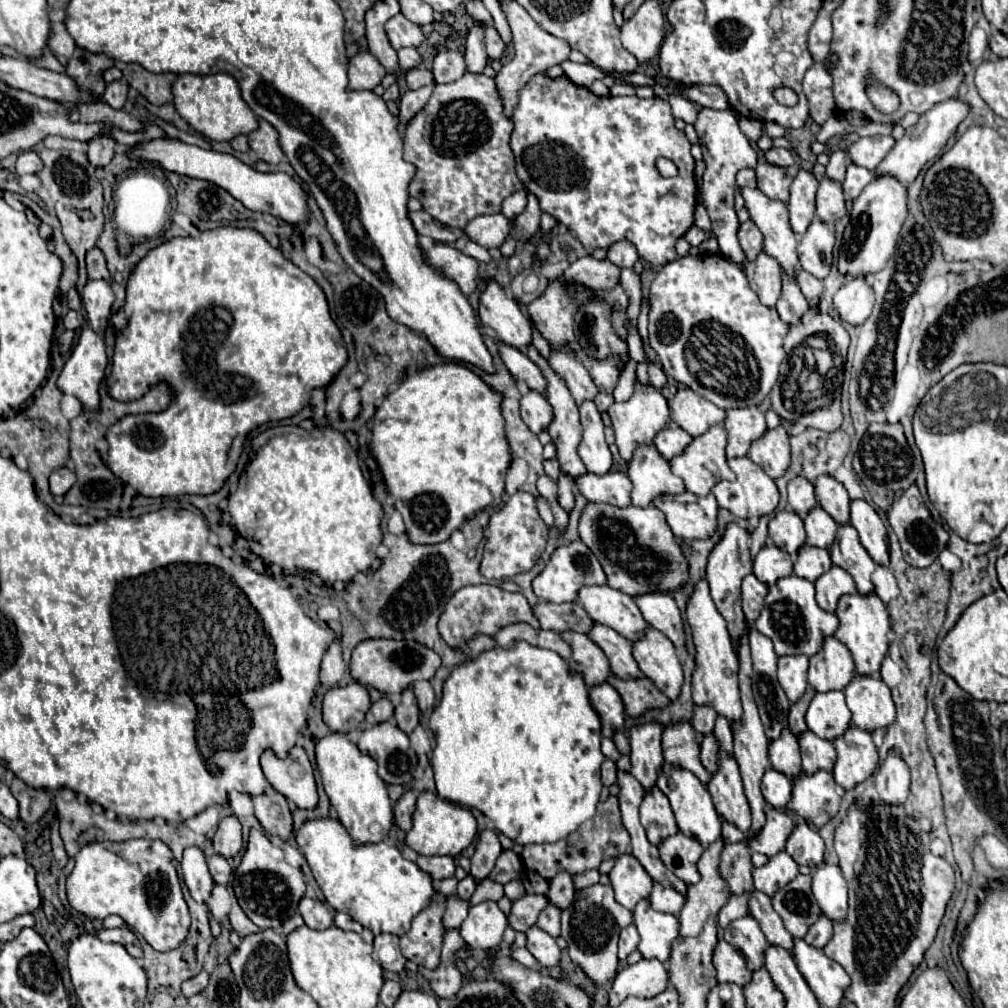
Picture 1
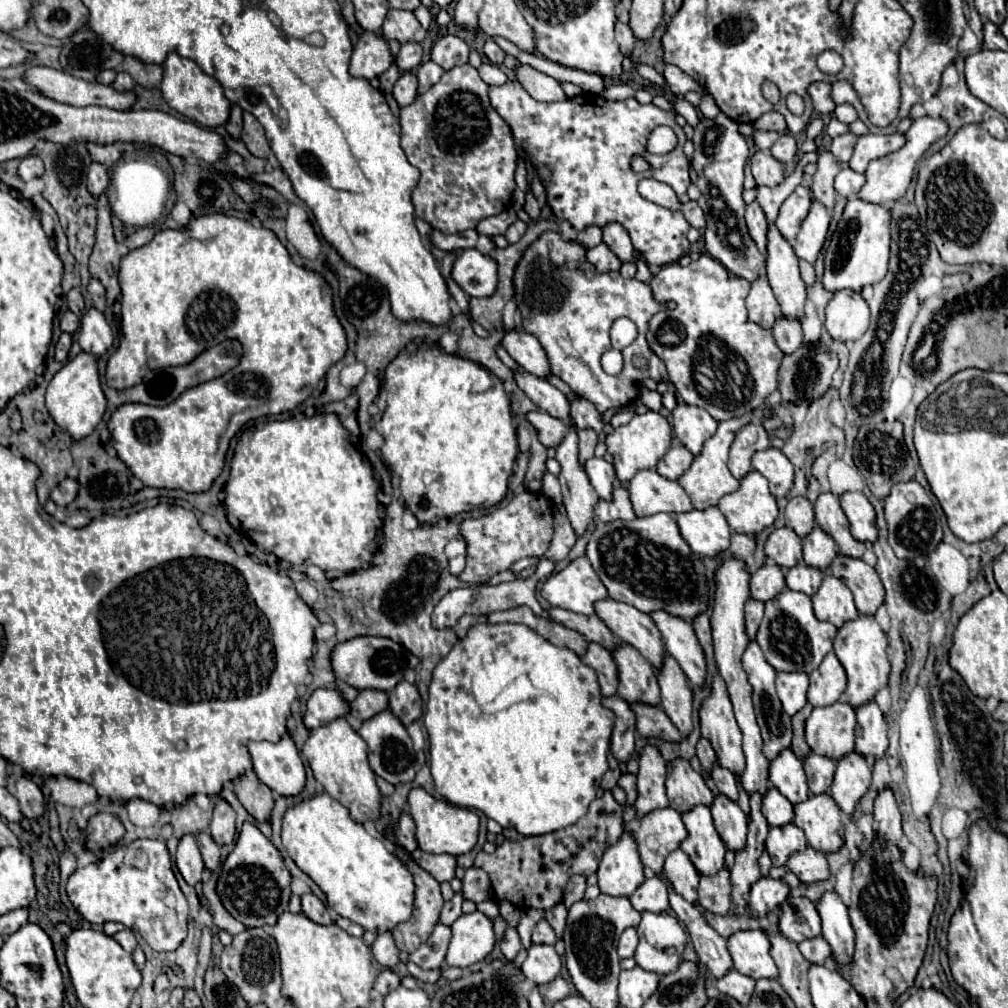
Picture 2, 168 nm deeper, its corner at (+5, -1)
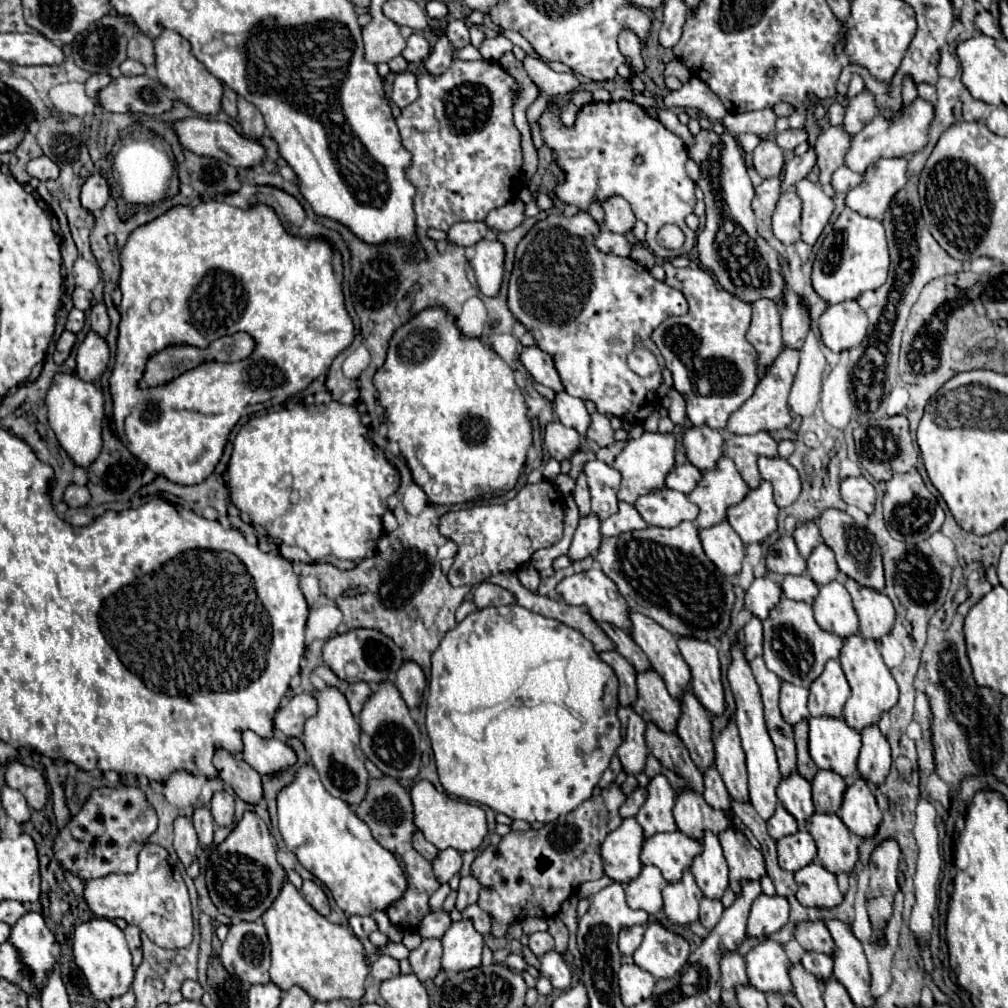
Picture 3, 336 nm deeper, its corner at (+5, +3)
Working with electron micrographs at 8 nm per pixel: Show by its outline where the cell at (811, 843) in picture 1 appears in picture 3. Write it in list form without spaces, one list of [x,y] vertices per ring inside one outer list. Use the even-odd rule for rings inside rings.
[[[812,863],[794,873],[798,883],[796,899],[804,907],[832,909],[842,903],[842,893],[836,883],[836,875],[828,873],[822,865]]]

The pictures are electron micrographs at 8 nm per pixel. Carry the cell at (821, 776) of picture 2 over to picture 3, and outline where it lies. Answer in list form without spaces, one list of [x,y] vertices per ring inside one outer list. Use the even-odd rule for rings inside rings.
[[[818,771],[812,781],[816,813],[838,813],[846,787],[846,781],[842,777],[836,777],[836,773]]]

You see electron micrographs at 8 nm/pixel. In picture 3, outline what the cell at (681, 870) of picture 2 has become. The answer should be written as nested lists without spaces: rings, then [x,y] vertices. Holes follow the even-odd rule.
[[[690,871],[676,885],[666,885],[664,889],[664,913],[674,925],[690,925],[698,919],[698,903],[702,893]]]

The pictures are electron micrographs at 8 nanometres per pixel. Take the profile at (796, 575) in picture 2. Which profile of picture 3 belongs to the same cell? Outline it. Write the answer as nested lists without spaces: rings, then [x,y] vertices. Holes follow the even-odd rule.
[[[806,575],[784,577],[782,593],[784,593],[784,597],[788,597],[792,601],[804,601],[804,603],[812,605],[816,595],[818,595],[818,585]]]

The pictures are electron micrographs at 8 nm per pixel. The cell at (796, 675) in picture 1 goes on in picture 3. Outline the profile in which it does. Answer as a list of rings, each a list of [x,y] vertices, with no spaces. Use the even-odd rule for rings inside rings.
[[[786,681],[782,683],[780,711],[782,711],[782,719],[786,723],[790,723],[794,727],[798,721],[810,719],[810,713],[806,709],[806,701],[808,701],[808,689],[798,687],[798,685],[788,685]]]

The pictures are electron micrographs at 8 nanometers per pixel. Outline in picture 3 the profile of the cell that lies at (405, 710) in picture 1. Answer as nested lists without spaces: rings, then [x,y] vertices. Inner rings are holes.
[[[404,661],[402,667],[396,671],[394,685],[400,689],[400,695],[404,697],[406,705],[412,709],[422,701],[422,693],[426,687],[424,671],[414,661]]]

